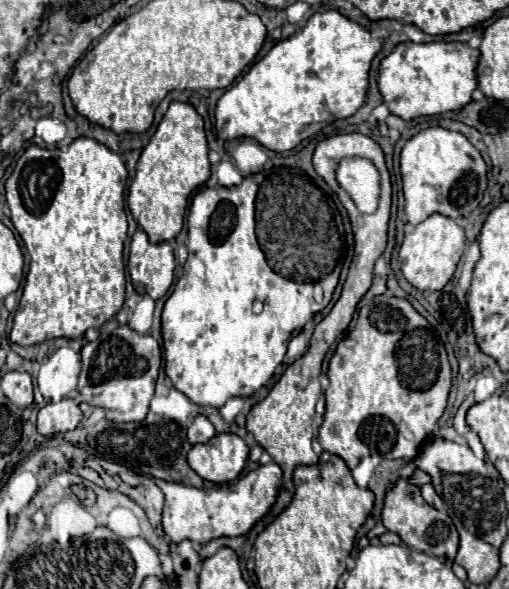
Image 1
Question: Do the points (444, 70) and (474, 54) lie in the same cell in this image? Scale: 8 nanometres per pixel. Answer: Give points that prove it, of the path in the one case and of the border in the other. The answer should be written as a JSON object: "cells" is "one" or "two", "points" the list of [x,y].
{"cells":"one","points":[[445,59],[465,56],[469,51]]}

